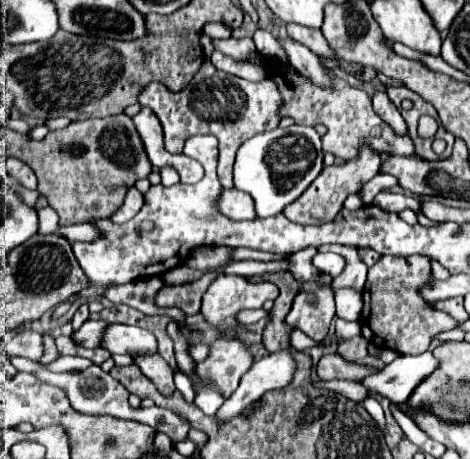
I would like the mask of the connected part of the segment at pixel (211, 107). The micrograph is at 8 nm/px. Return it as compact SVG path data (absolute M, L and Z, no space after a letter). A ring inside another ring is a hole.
M205 60L201 70L181 92L171 92L161 82L149 82L139 92L137 102L141 106L149 106L161 120L167 140L167 150L171 154L181 154L183 144L189 136L213 134L219 140L217 176L223 188L233 188L233 162L239 146L259 132L277 128L281 120L279 108L283 104L281 92L271 76L263 78L261 82L241 80L237 76L217 70L209 60Z

